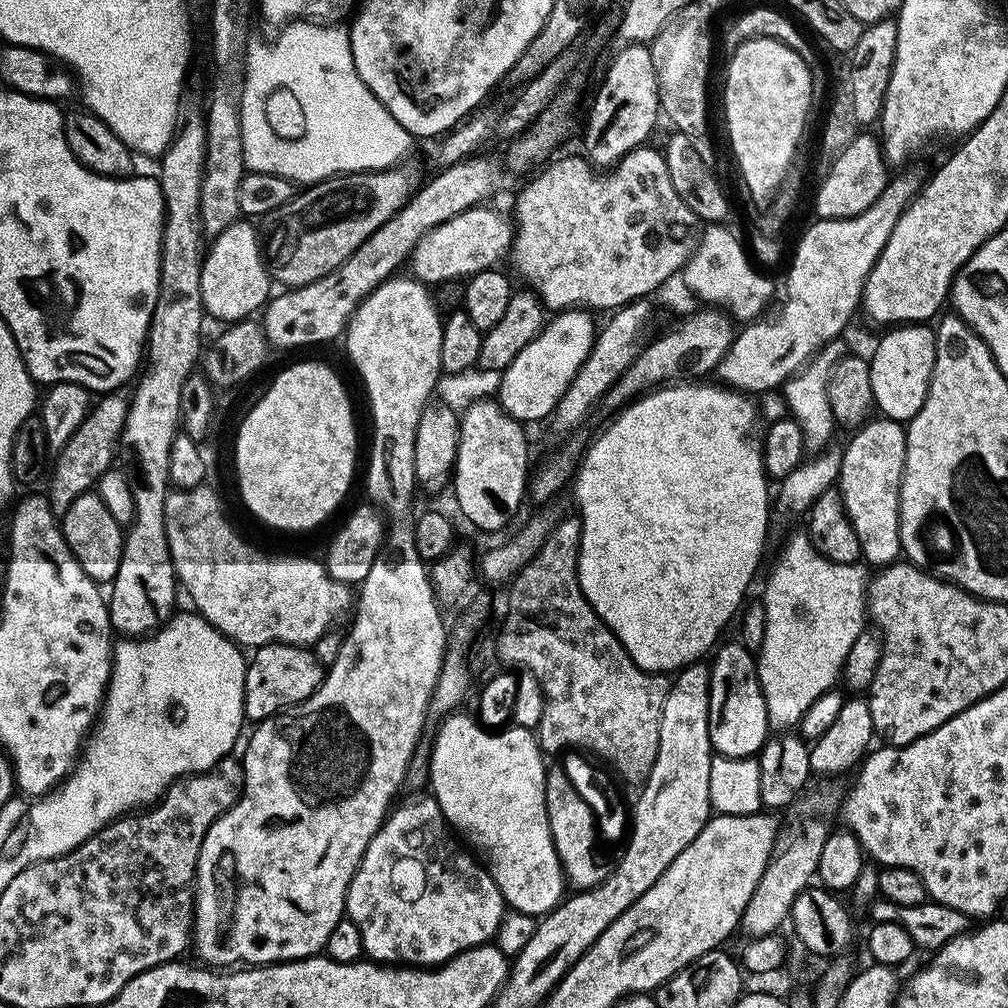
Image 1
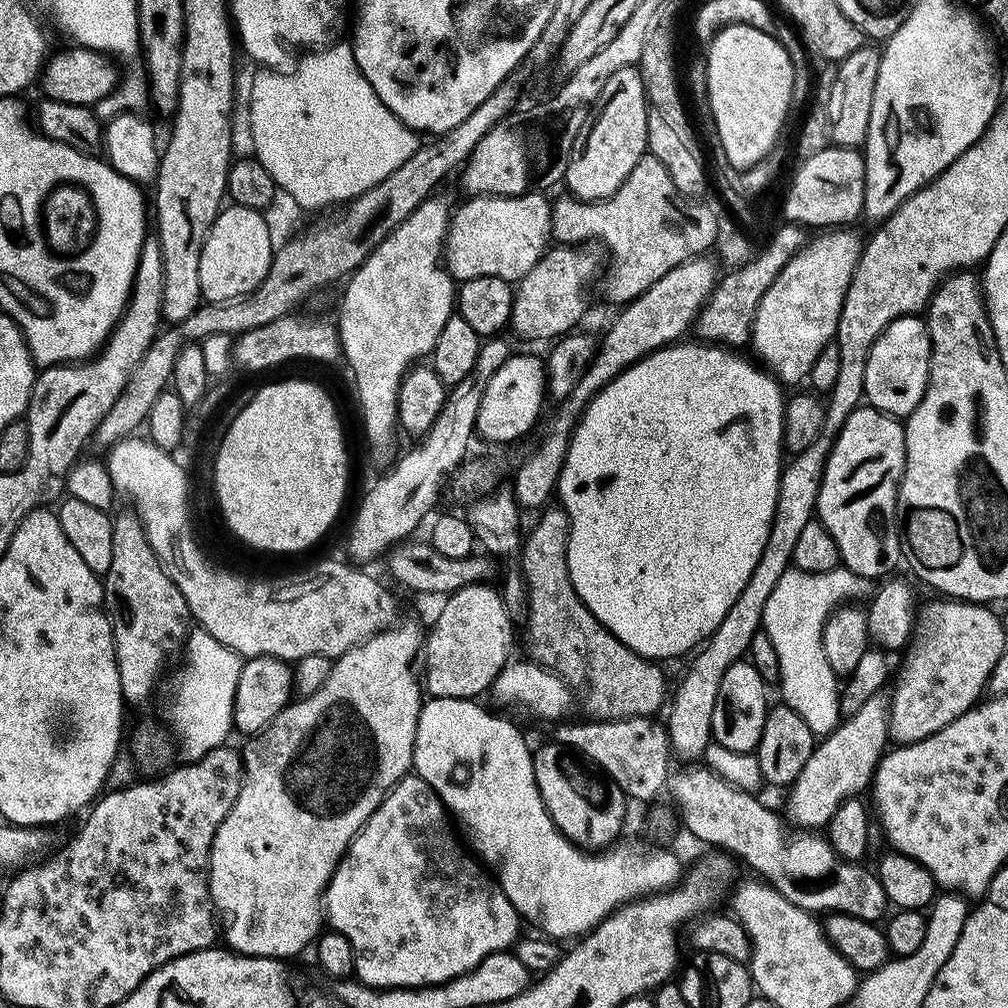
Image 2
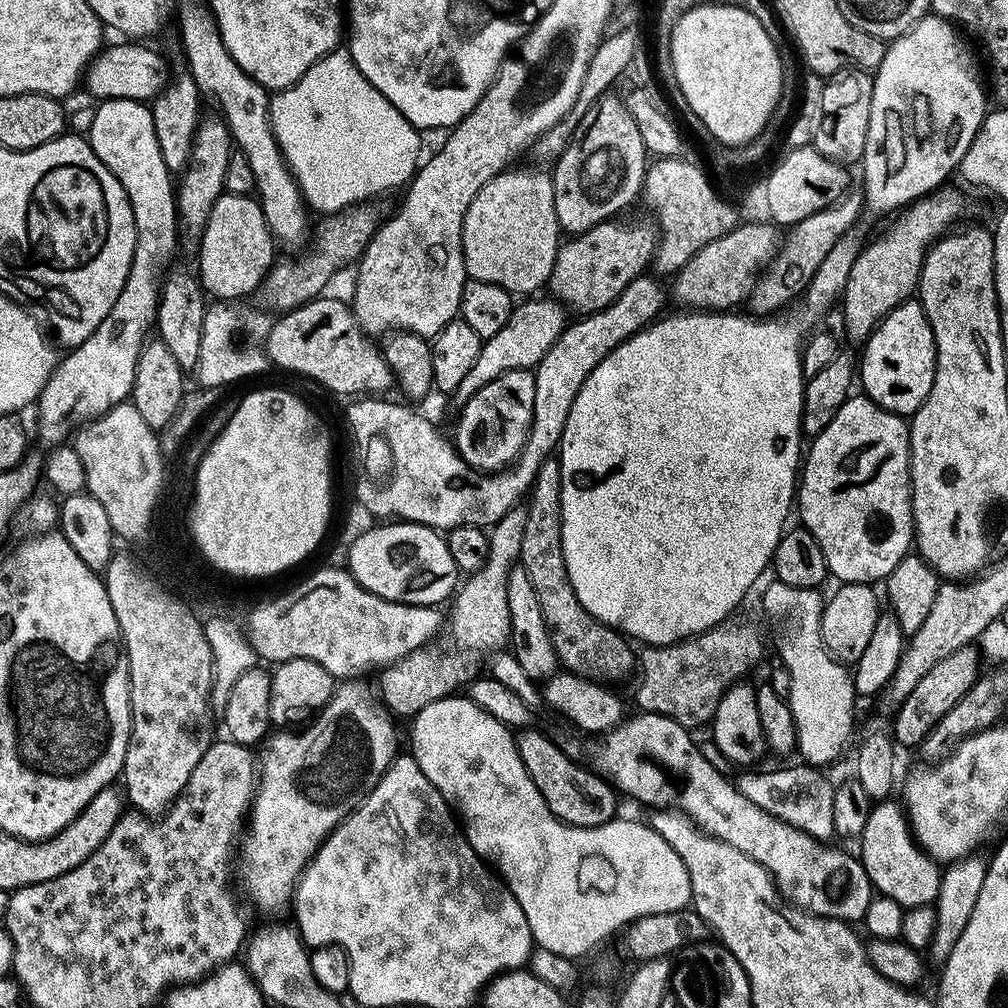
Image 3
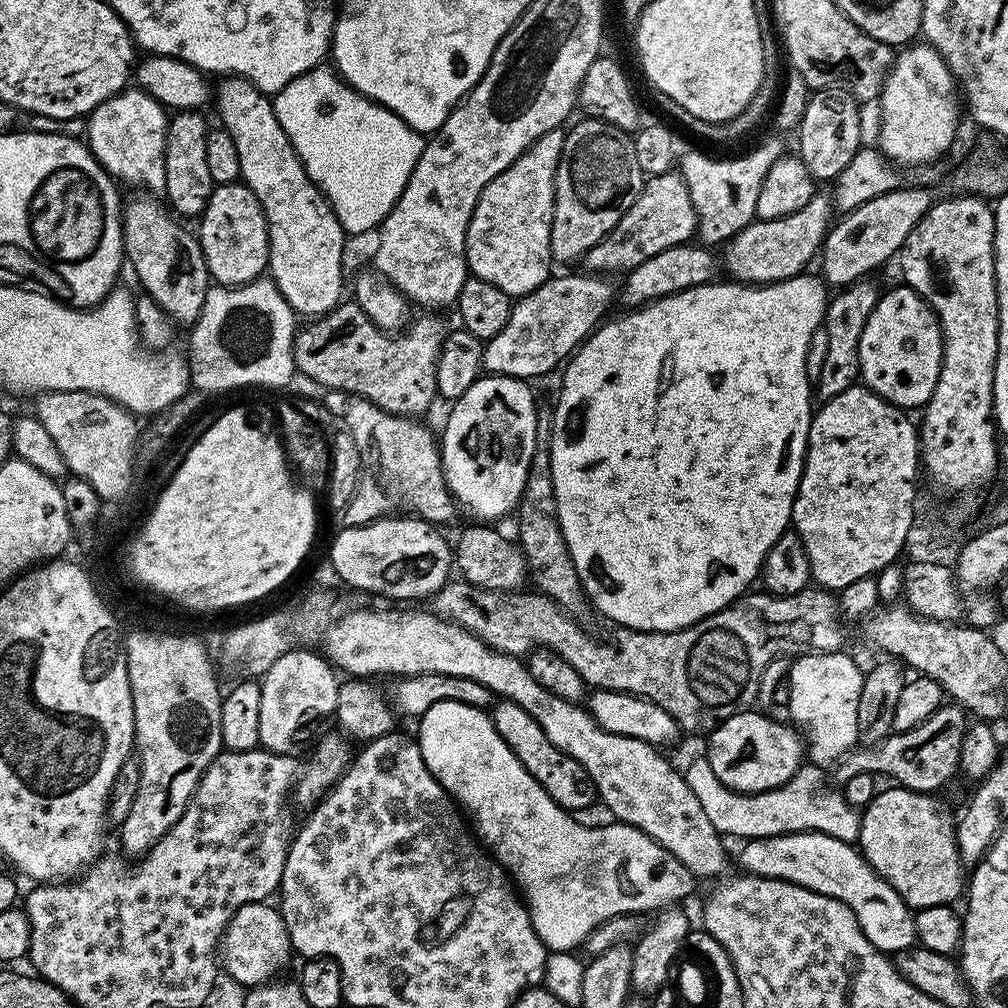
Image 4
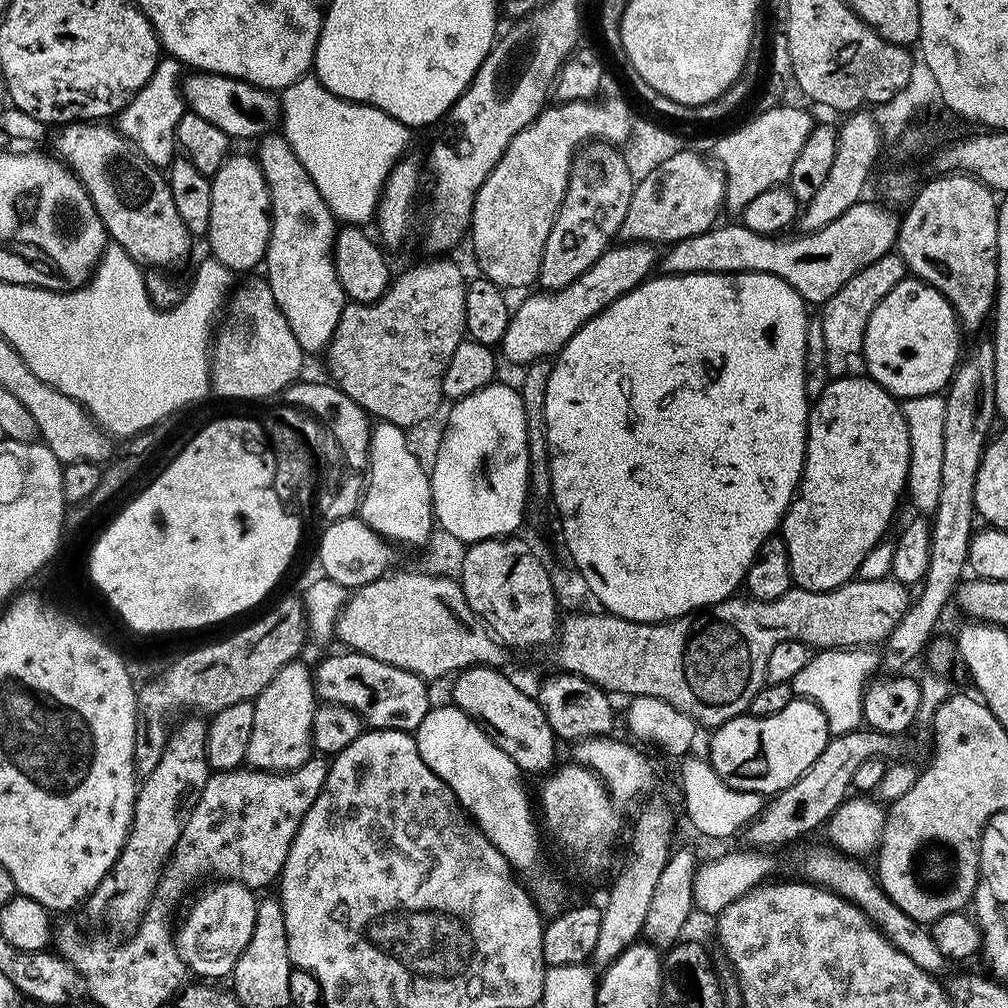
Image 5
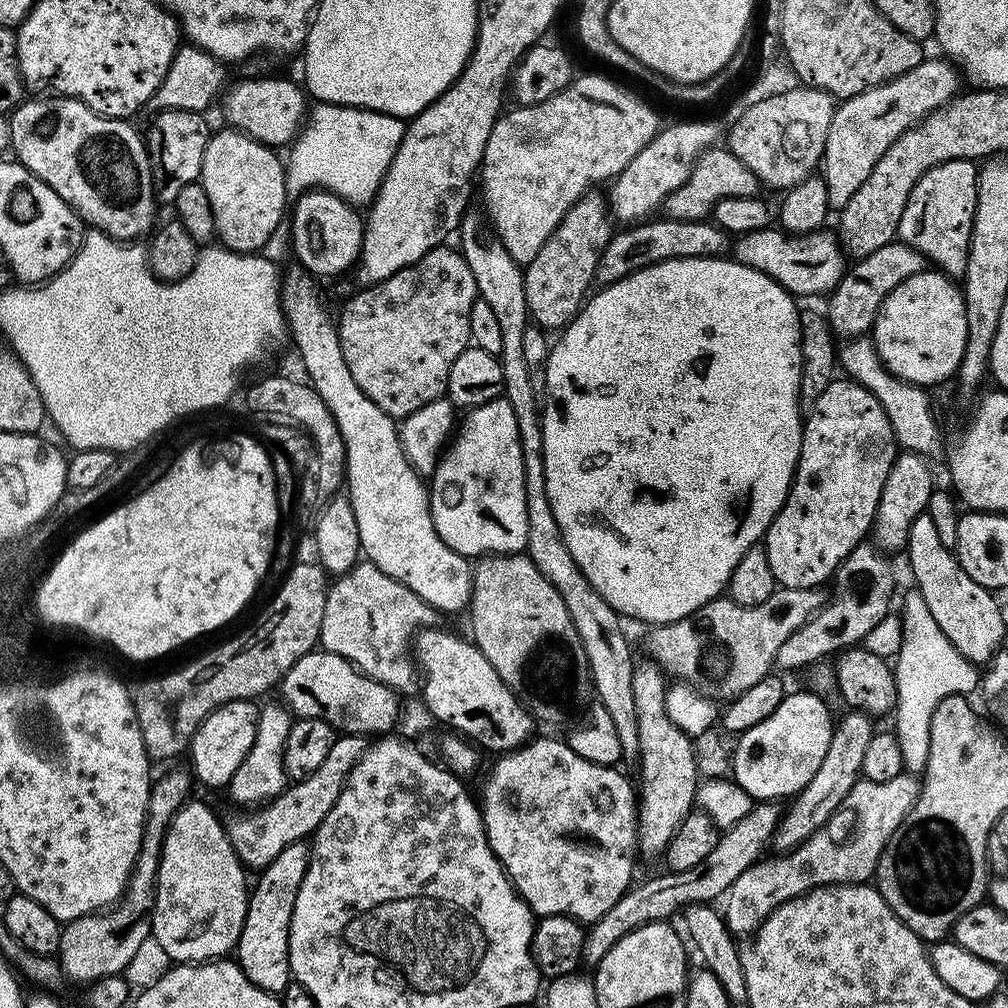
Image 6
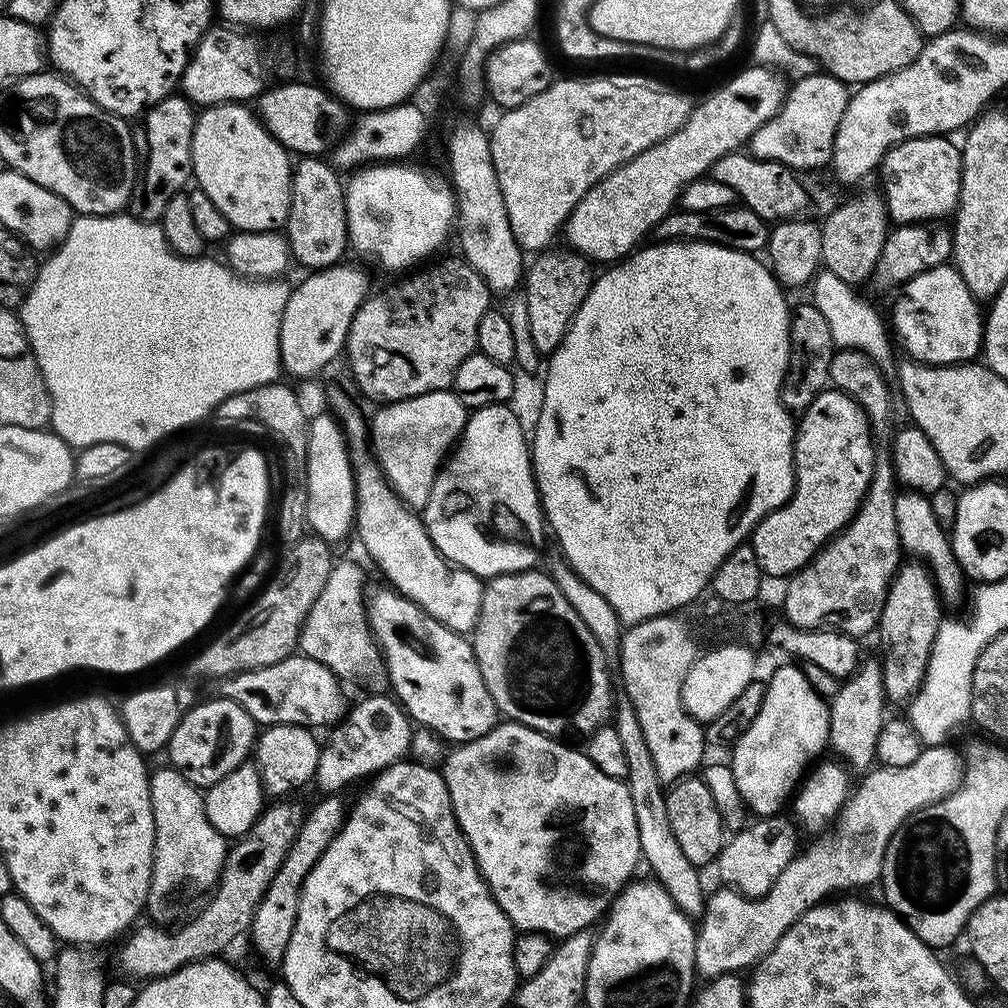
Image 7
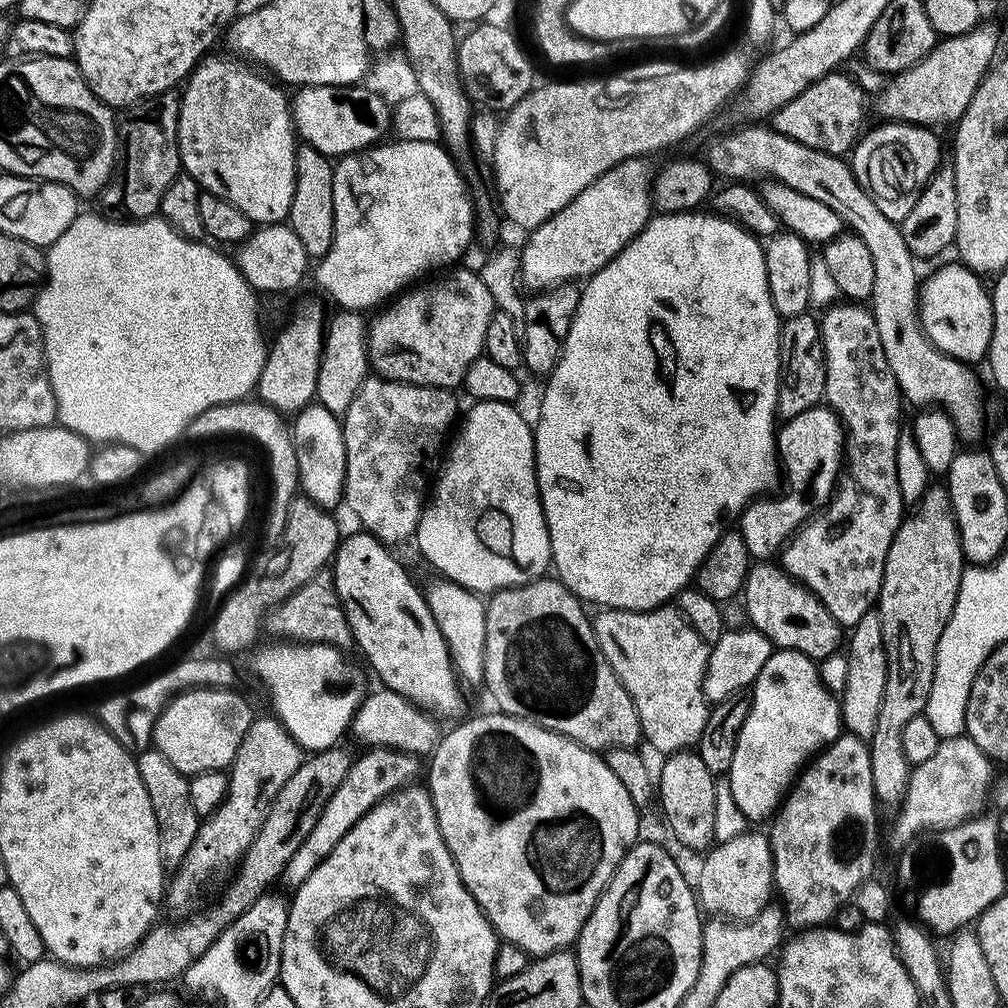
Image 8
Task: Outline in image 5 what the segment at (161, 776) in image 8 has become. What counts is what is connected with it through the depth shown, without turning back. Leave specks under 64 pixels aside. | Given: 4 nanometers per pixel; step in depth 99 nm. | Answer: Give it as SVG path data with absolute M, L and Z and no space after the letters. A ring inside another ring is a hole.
M220 882L208 888L192 904L174 932L176 949L186 962L193 977L216 982L219 976L231 977L240 955L246 950L250 936L254 934L256 906L255 896L244 882Z

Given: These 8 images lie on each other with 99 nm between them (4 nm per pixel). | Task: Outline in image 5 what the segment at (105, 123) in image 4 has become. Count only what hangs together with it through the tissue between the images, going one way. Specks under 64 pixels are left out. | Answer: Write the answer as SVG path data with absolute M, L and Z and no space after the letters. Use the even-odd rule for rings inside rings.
M164 58L154 70L150 82L146 82L146 86L142 86L142 90L138 90L138 94L134 94L132 101L118 113L114 124L155 168L164 170L177 159L176 131L185 111L182 65L178 60Z

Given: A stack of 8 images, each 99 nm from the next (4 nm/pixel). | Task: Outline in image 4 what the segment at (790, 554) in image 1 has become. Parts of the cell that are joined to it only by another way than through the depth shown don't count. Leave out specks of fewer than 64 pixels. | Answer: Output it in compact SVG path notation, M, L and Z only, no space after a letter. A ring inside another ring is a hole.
M843 651L800 654L791 661L786 686L790 690L790 702L786 706L791 723L802 733L806 741L806 756L811 763L832 766L846 753L857 747L858 734L858 694L862 694L865 673Z

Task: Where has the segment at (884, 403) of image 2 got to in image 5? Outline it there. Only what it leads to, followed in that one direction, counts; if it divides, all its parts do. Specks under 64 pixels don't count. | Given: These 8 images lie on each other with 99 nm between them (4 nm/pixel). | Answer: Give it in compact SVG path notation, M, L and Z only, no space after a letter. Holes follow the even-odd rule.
M905 278L874 306L874 314L866 322L862 361L870 379L901 401L934 396L947 389L962 359L960 336L956 311L944 295L926 282Z

